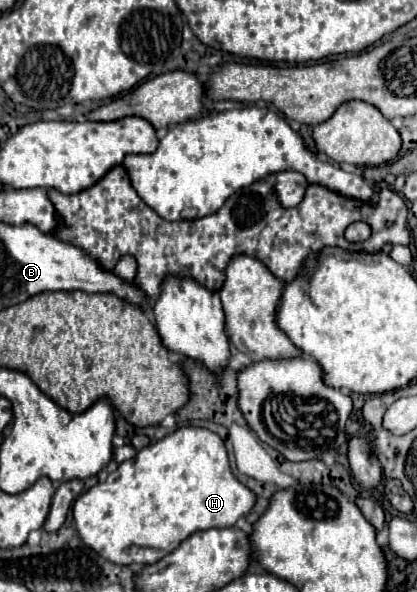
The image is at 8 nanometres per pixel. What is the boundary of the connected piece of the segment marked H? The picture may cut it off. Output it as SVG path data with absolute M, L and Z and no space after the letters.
M181 427L177 429L175 433L163 437L161 441L141 449L133 459L129 461L123 461L113 473L109 473L107 481L105 483L99 483L95 487L91 487L85 495L77 497L75 505L73 505L73 517L75 517L75 525L77 525L77 531L79 531L79 537L85 541L85 545L89 545L93 551L101 553L101 557L113 561L113 563L119 563L119 565L133 565L133 563L139 563L139 565L153 565L157 561L161 561L161 557L169 555L173 549L177 549L177 545L181 545L181 541L185 541L189 535L197 533L197 531L205 531L205 529L213 529L213 527L233 527L237 523L237 519L245 517L253 507L255 507L255 493L245 487L231 471L229 471L229 461L227 461L227 449L225 449L225 443L223 439L209 431L209 429L203 429L203 427Z

